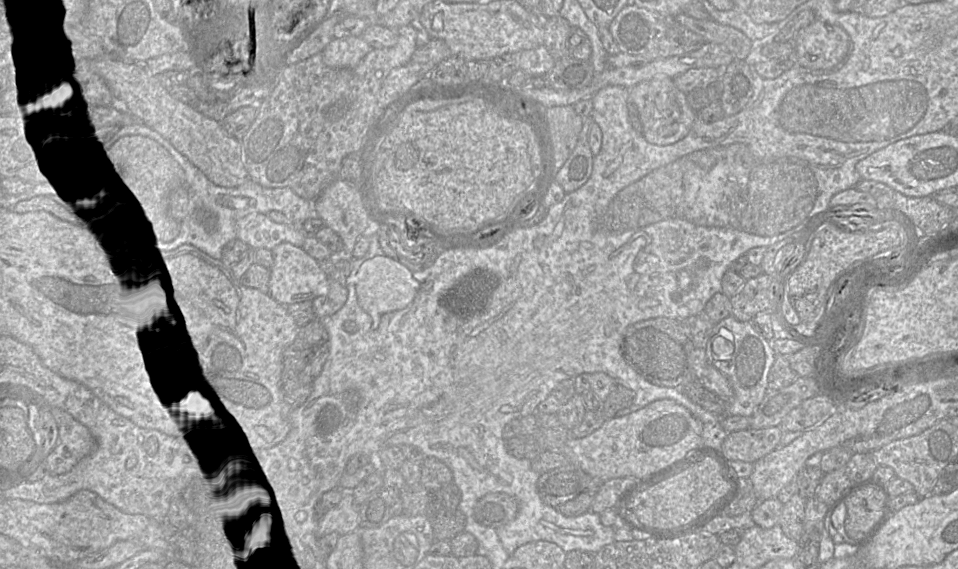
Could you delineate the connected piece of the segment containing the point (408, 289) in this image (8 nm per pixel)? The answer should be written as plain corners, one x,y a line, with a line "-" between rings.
375,256
366,262
356,274
356,291
360,307
372,318
372,330
376,329
384,314
408,307
418,292
420,284
405,265
388,256

